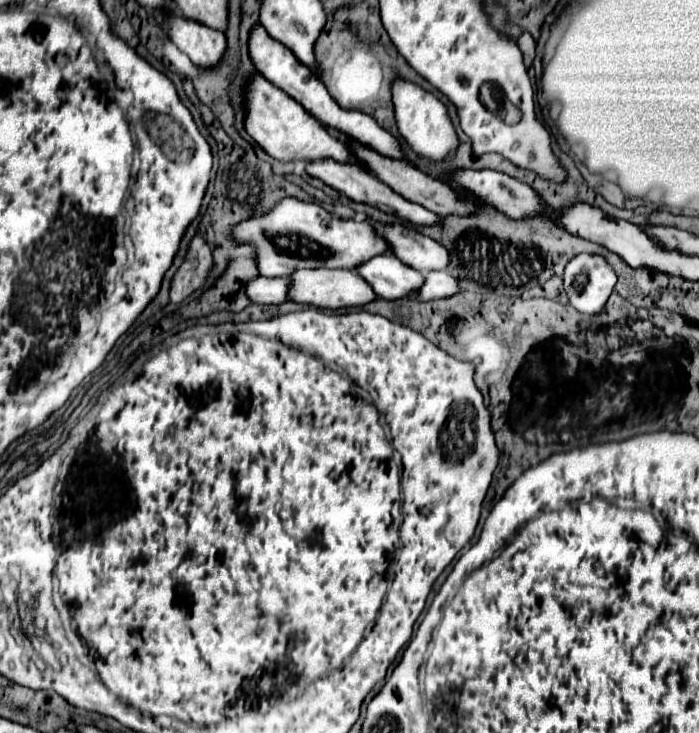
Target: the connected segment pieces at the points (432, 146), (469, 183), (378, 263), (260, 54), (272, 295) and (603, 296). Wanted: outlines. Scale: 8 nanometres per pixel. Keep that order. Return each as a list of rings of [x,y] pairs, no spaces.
[[[398,76],[392,82],[392,104],[394,104],[394,118],[396,118],[398,132],[408,142],[414,154],[430,162],[444,162],[446,158],[450,158],[456,152],[458,134],[448,114],[448,108],[440,98],[426,92],[418,84]]]
[[[460,170],[456,184],[474,192],[480,200],[494,204],[510,218],[526,218],[542,212],[542,200],[536,192],[514,178],[494,170]]]
[[[378,254],[360,266],[356,272],[374,288],[380,298],[396,300],[410,296],[418,286],[422,286],[422,274],[402,264],[392,254]]]
[[[254,24],[248,36],[248,52],[250,52],[250,60],[254,62],[256,70],[274,86],[278,86],[280,90],[284,90],[290,98],[296,98],[296,102],[300,102],[306,112],[310,112],[314,118],[318,118],[326,128],[330,130],[338,130],[340,134],[346,134],[348,138],[354,138],[366,146],[372,146],[376,152],[380,152],[382,156],[390,156],[390,158],[402,158],[400,152],[400,144],[398,140],[388,134],[384,128],[380,128],[376,124],[376,120],[372,120],[370,116],[362,114],[362,112],[354,112],[354,110],[342,110],[326,92],[326,86],[320,82],[320,78],[316,78],[312,74],[312,70],[298,62],[298,58],[280,42],[276,42],[274,38],[270,38],[270,34],[266,32],[264,26]]]
[[[254,278],[246,282],[246,298],[252,304],[282,304],[286,300],[288,278]]]
[[[576,254],[564,268],[564,290],[570,304],[582,314],[598,314],[616,284],[616,274],[606,258]]]

